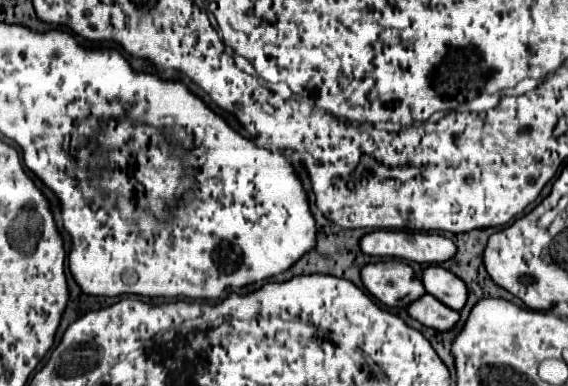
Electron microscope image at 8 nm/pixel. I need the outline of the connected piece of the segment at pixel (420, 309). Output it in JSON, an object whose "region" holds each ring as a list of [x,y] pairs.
{"region":[[[425,294],[425,296],[421,296],[421,300],[415,300],[413,304],[409,304],[407,312],[411,318],[421,322],[423,326],[429,326],[429,328],[435,328],[441,332],[453,328],[459,320],[459,312],[441,304],[431,294]]]}

